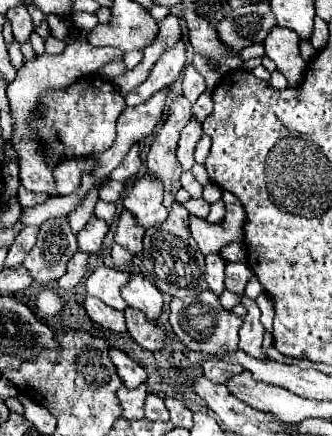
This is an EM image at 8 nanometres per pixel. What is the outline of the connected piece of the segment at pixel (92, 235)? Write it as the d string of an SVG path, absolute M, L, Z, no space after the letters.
M91 217L89 223L77 233L77 241L79 241L79 249L85 253L97 253L101 247L103 237L107 235L109 225L107 221L99 219L99 217Z

